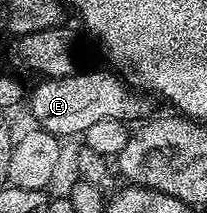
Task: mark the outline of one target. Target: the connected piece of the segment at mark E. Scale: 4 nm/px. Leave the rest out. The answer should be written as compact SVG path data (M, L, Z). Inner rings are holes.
M75 71L67 77L39 80L37 82L39 85L31 93L29 90L28 105L30 101L30 113L34 116L33 124L37 128L48 131L53 137L59 132L65 134L72 131L82 135L88 127L92 127L92 123L97 123L105 117L133 123L137 117L147 116L145 115L147 98L141 92L131 91L121 77L110 71L82 72Z

